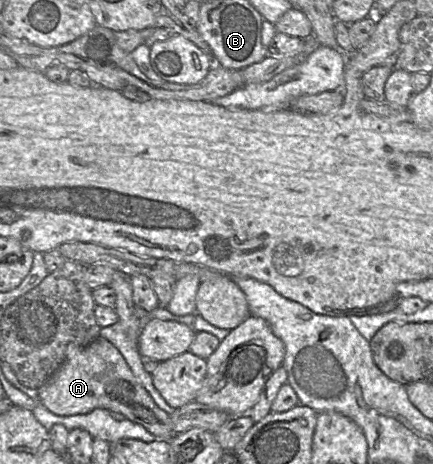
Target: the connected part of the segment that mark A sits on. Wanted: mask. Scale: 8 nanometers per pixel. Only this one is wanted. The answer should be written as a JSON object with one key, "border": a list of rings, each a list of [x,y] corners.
{"border":[[[98,337],[87,346],[70,343],[65,360],[51,378],[38,389],[37,402],[59,416],[87,414],[94,409],[106,409],[123,414],[126,419],[142,425],[156,440],[170,440],[176,434],[170,415],[161,410],[149,393],[134,377],[118,349],[108,340]]]}

